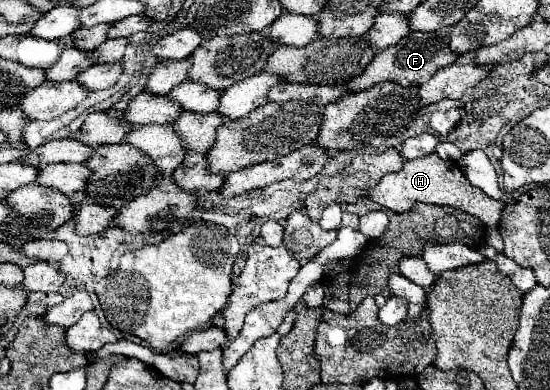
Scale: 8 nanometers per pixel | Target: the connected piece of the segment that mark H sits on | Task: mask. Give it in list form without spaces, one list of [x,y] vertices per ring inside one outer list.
[[[436,153],[414,159],[414,161],[406,161],[404,167],[398,173],[388,173],[384,175],[378,185],[368,193],[368,197],[372,201],[376,201],[378,205],[396,211],[396,213],[404,213],[410,211],[416,203],[428,203],[428,205],[452,205],[460,211],[466,211],[472,217],[478,217],[486,227],[498,227],[504,203],[490,199],[488,195],[484,195],[482,191],[478,191],[476,187],[472,187],[468,183],[468,179],[464,179],[460,167],[454,161],[442,161]]]

